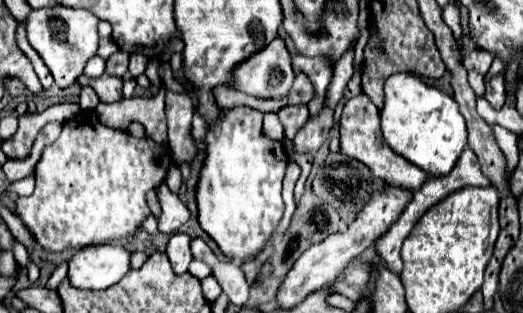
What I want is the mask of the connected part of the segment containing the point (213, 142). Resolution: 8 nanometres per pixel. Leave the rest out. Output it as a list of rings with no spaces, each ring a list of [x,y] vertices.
[[[234,107],[224,111],[222,119],[216,119],[206,133],[206,161],[200,173],[200,183],[196,191],[198,201],[198,221],[202,229],[218,243],[222,253],[230,261],[246,263],[256,259],[260,251],[266,247],[268,239],[276,231],[282,215],[284,215],[284,201],[282,201],[282,177],[286,171],[286,151],[280,141],[272,141],[262,133],[262,113],[248,109],[248,107]]]

